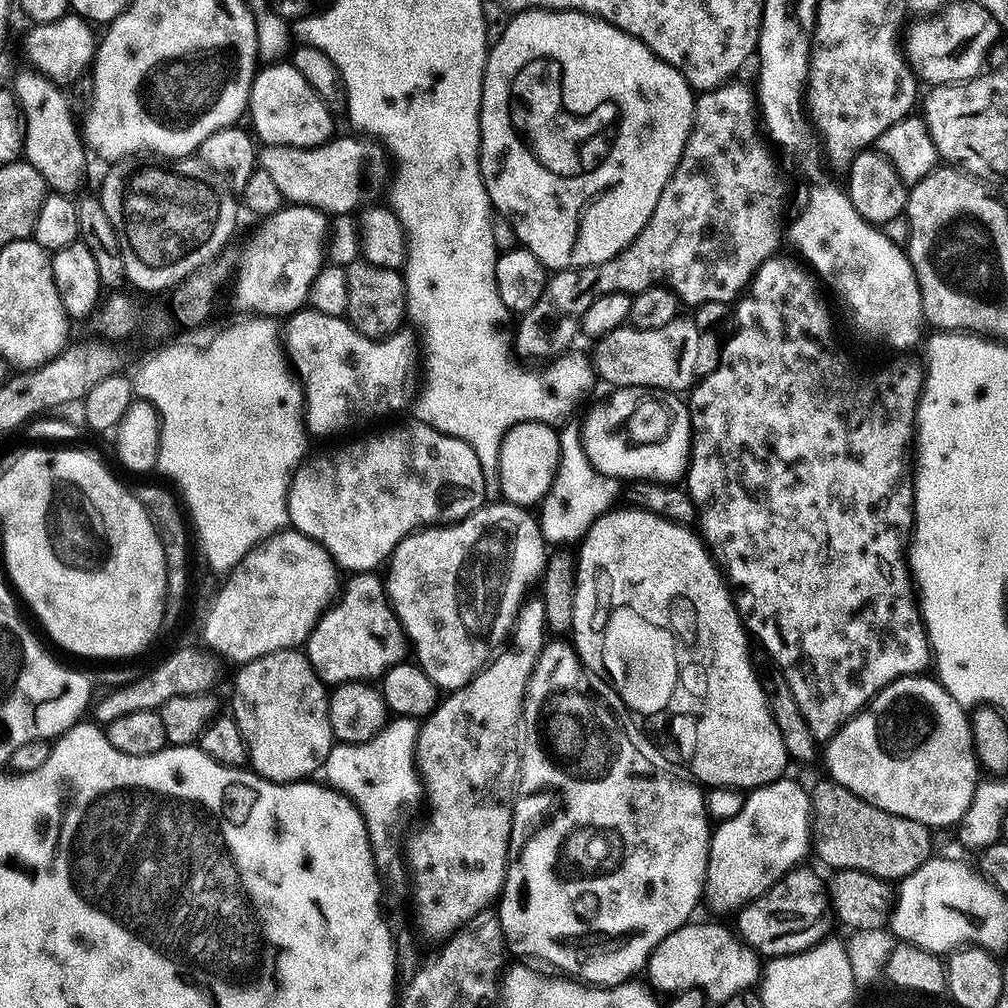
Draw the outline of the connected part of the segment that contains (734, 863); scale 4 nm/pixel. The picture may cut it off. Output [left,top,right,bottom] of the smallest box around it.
[703,779,812,913]

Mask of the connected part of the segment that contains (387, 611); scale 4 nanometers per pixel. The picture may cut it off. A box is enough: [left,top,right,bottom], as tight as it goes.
[306,571,410,685]

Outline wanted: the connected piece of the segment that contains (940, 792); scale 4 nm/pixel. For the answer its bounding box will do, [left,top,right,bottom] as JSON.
[822,676,982,830]

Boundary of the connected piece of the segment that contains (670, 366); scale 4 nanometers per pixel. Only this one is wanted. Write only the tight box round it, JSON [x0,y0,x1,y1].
[590,318,702,394]

